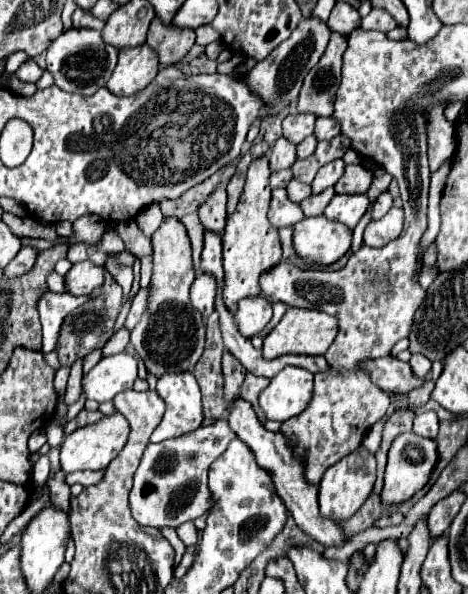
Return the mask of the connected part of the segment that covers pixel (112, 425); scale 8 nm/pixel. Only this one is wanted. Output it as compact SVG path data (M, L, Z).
M121 413L105 417L103 421L97 421L93 425L75 429L71 435L65 437L61 445L61 469L65 473L71 473L71 471L85 471L85 469L97 471L97 469L107 467L123 449L127 435L129 435L129 423Z

